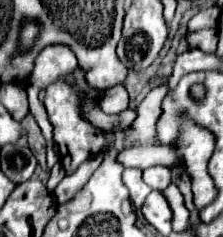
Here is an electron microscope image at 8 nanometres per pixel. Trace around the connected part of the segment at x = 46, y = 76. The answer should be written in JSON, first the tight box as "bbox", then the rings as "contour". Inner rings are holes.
{"bbox":[26,45,78,141],"contour":[[[50,45],[46,47],[34,65],[34,71],[30,75],[30,83],[26,85],[30,113],[41,129],[46,141],[53,140],[53,126],[51,125],[47,111],[38,99],[38,93],[46,89],[50,83],[58,81],[60,77],[72,77],[72,73],[78,69],[76,55],[66,45]]]}

